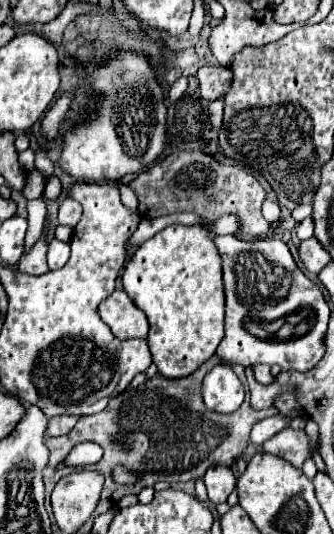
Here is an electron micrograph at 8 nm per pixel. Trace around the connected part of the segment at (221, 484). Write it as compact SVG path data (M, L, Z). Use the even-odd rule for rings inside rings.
M211 466L205 476L203 482L207 486L207 494L209 500L213 504L221 504L227 500L227 496L233 492L235 488L235 476L231 472L231 468L227 466Z

